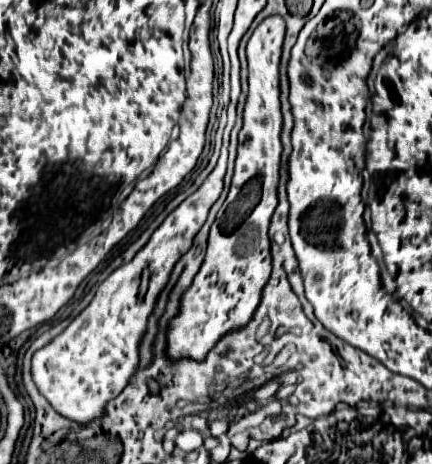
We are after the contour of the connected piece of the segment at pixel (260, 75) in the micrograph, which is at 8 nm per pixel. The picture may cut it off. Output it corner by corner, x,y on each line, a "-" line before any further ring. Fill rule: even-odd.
266,17
248,41
248,99
244,107
244,125
240,129
238,157
232,187
224,205
210,227
206,259
194,277
194,283
182,297
180,313
168,327
168,355
174,359
204,359
214,343
228,331
244,327
260,303
262,287
272,271
268,225
276,211
278,179
280,179
280,53
284,39
282,17

